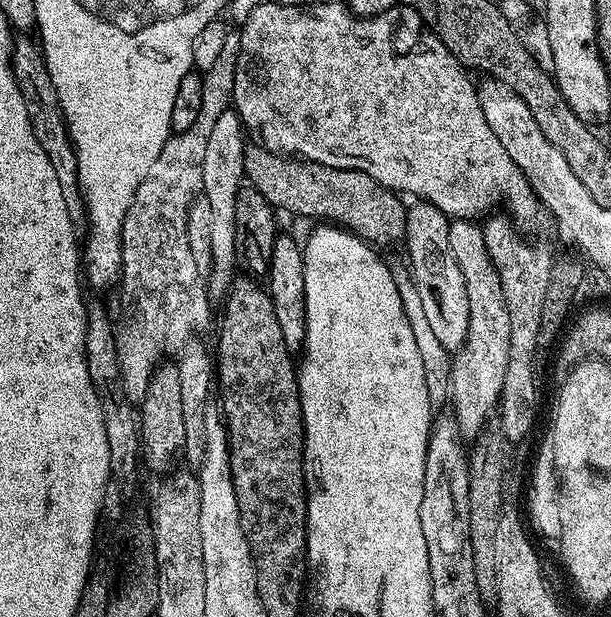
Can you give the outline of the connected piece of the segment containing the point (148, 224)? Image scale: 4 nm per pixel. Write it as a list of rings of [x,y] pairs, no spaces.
[[[229,32],[225,38],[225,46],[221,54],[214,60],[213,66],[202,73],[203,93],[201,94],[201,114],[197,114],[197,122],[189,126],[189,130],[174,133],[157,154],[157,162],[149,166],[149,174],[137,186],[137,194],[133,198],[133,206],[129,206],[129,214],[125,214],[123,223],[123,271],[119,291],[119,320],[114,321],[115,345],[117,346],[117,362],[119,363],[119,381],[123,384],[123,392],[131,402],[142,402],[149,390],[151,375],[159,367],[161,361],[174,354],[182,353],[186,344],[196,339],[195,332],[203,332],[211,324],[211,304],[204,277],[193,263],[193,253],[189,251],[189,234],[187,233],[187,215],[189,206],[203,187],[203,167],[205,166],[205,145],[209,142],[209,130],[213,130],[213,122],[221,118],[232,107],[235,95],[233,82],[237,74],[237,54],[239,53],[240,36],[237,32]]]

